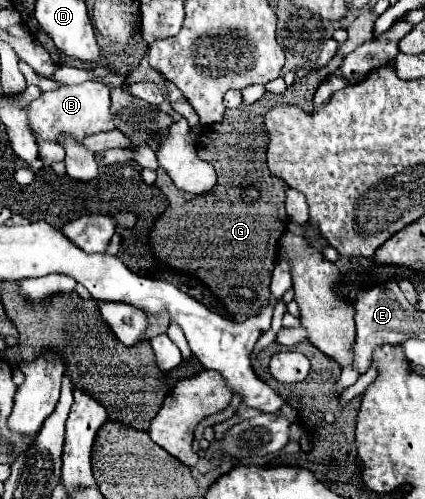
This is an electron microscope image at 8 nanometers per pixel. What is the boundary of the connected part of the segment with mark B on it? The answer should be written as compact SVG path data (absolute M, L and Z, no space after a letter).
M56 81L56 89L44 91L38 99L34 99L26 107L28 125L36 139L46 141L58 141L58 137L68 135L78 141L102 133L102 131L114 131L114 117L110 115L110 91L100 81L84 81L80 85L66 85Z

